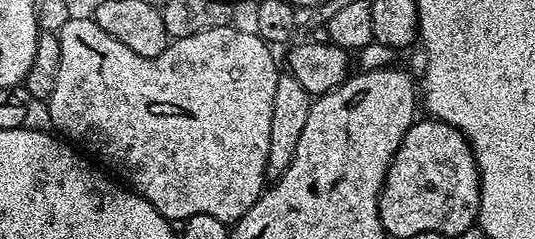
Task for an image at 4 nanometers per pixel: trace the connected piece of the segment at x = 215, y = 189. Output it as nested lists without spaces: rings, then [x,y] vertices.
[[[72,16],[58,33],[61,43],[61,67],[57,70],[57,87],[53,87],[53,95],[47,101],[52,126],[56,130],[60,129],[58,132],[68,142],[76,146],[84,145],[96,157],[94,158],[96,162],[104,161],[108,165],[106,166],[108,170],[116,169],[120,173],[118,176],[140,197],[153,203],[153,207],[157,207],[159,214],[166,217],[168,221],[182,223],[193,215],[213,215],[213,219],[221,219],[228,223],[240,221],[254,207],[259,196],[265,192],[265,170],[269,155],[269,123],[273,123],[273,91],[277,91],[280,70],[275,69],[275,57],[271,54],[273,49],[268,42],[250,28],[247,28],[248,30],[235,28],[234,24],[230,24],[225,27],[213,27],[209,31],[201,31],[192,37],[180,37],[172,40],[161,55],[142,57],[129,51],[125,43],[117,43],[113,35],[101,31],[99,24],[90,16]]]

